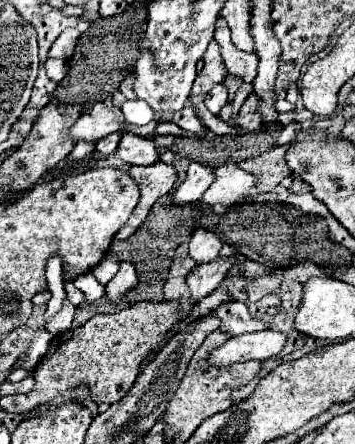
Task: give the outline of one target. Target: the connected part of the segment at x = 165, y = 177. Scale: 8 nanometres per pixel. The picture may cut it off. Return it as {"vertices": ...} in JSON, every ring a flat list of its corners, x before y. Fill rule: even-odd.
{"vertices":[[157,162,151,166,131,166,131,178,137,182,141,198,127,222,119,228,117,238,129,238,143,224,151,206,163,194,169,194,173,190,173,186,177,184,177,170,165,162]]}

